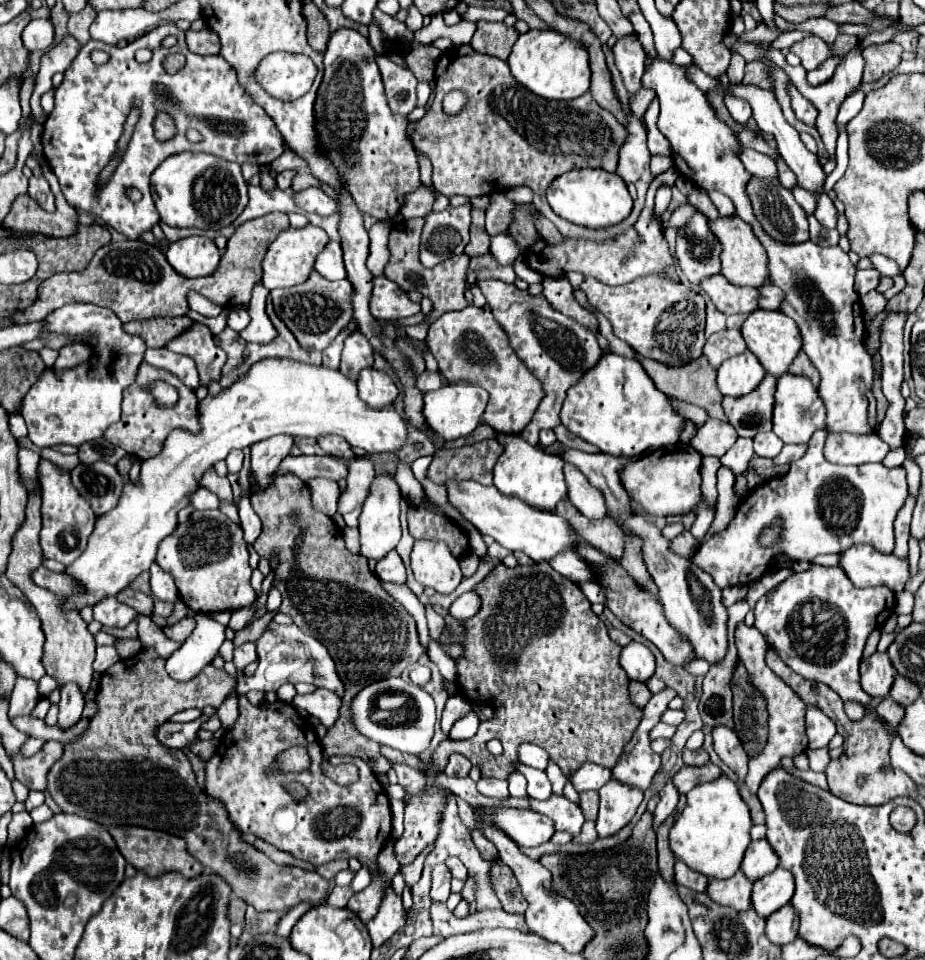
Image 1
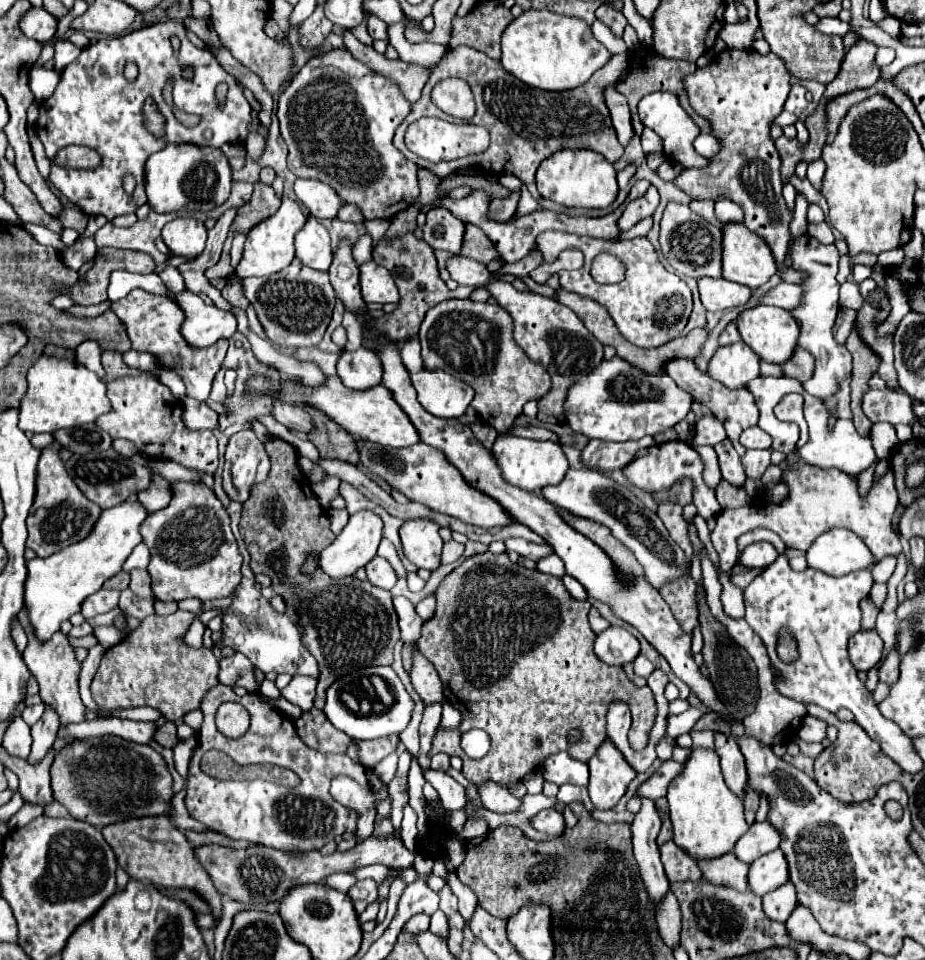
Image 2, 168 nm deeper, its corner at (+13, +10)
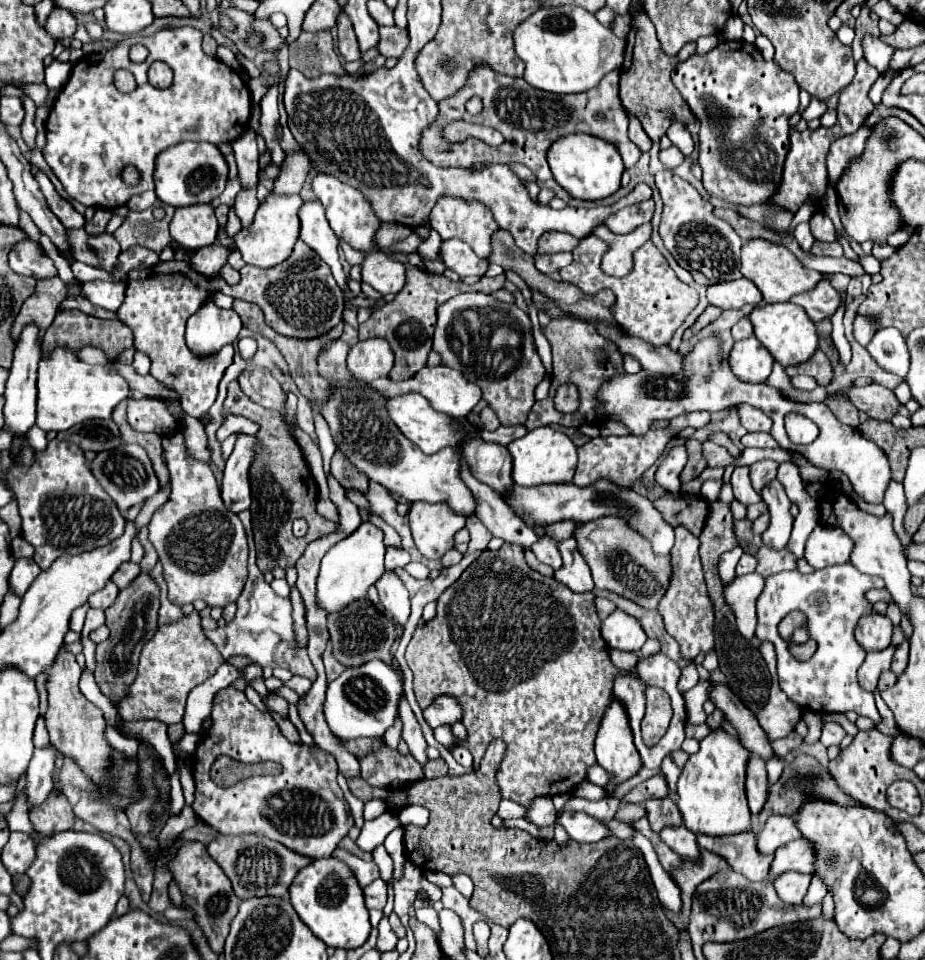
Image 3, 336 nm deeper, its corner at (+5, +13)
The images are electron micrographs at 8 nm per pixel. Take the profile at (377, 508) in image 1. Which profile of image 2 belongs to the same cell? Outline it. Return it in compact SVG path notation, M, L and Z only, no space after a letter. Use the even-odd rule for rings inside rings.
M369 510L355 512L355 514L351 514L347 526L335 538L335 542L321 552L321 562L319 564L321 564L323 572L327 572L329 576L335 576L335 578L355 574L357 568L365 566L377 554L381 538L383 538L383 520L375 512L369 512Z

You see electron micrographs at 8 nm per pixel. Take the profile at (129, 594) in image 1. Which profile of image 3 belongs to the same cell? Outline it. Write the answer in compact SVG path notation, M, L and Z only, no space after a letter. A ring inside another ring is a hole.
M125 561L125 563L117 569L117 573L111 577L111 581L113 581L119 589L123 589L123 587L127 587L127 585L137 577L139 571L141 571L139 565L135 565L135 563L131 563L131 561Z

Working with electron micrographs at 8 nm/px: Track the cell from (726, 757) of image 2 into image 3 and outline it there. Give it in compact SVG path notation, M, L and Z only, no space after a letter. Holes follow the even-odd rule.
M753 755L747 765L747 799L751 815L759 815L767 801L769 793L769 781L767 781L767 769L759 755Z

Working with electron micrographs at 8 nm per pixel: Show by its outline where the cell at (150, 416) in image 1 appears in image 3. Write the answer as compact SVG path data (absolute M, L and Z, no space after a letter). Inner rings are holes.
M133 397L127 399L127 419L133 429L139 431L153 431L159 435L171 435L177 431L177 421L167 411L167 405L163 399L143 399L137 401Z

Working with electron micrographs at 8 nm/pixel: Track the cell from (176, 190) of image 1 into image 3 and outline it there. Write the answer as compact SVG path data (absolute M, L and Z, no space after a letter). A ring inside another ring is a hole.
M186 141L165 149L155 161L155 193L173 207L211 203L223 193L227 183L227 163L221 151L207 142Z

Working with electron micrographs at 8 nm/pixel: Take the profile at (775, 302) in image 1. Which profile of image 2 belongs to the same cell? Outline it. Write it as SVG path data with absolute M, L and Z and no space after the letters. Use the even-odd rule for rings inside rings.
M779 282L775 288L771 288L765 296L759 298L759 304L771 304L771 306L779 306L779 308L789 310L795 304L799 304L799 296L801 296L799 284Z

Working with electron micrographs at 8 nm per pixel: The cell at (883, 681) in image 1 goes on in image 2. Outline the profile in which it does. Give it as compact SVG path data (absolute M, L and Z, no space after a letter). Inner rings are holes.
M861 630L849 640L849 660L857 670L869 672L883 656L883 640L875 630Z

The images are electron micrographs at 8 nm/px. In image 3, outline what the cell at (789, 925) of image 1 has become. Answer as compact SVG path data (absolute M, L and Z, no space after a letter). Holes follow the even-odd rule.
M787 871L787 873L781 873L779 877L775 877L773 885L775 885L777 895L779 895L783 901L793 903L793 905L801 905L803 897L805 897L805 893L807 893L809 881L811 881L811 875L807 875L807 873Z

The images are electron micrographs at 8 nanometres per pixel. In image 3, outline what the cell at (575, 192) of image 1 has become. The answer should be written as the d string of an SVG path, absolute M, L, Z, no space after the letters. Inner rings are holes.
M573 133L573 135L559 137L549 147L547 161L557 183L565 187L573 197L587 199L587 201L597 201L597 199L613 195L619 189L621 175L625 171L621 155L615 149L615 145L587 133Z

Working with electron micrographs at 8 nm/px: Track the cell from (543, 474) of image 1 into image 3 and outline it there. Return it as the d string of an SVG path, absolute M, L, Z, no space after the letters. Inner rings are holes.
M537 427L521 439L507 445L513 457L513 481L521 487L533 487L543 483L571 483L577 469L577 447L563 433L553 427Z

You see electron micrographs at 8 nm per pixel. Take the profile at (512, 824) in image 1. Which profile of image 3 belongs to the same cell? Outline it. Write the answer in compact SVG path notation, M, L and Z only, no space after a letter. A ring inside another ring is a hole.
M565 811L557 817L557 821L565 827L569 837L577 843L595 843L595 841L601 841L611 835L609 827L603 821L589 817L587 813L581 813L581 811L579 813Z

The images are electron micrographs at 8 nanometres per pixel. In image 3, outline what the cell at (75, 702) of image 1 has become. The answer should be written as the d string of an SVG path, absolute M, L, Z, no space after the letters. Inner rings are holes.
M51 747L35 749L33 759L27 767L27 783L25 783L27 811L41 805L47 799L47 793L51 793L51 769L55 755L57 751Z

